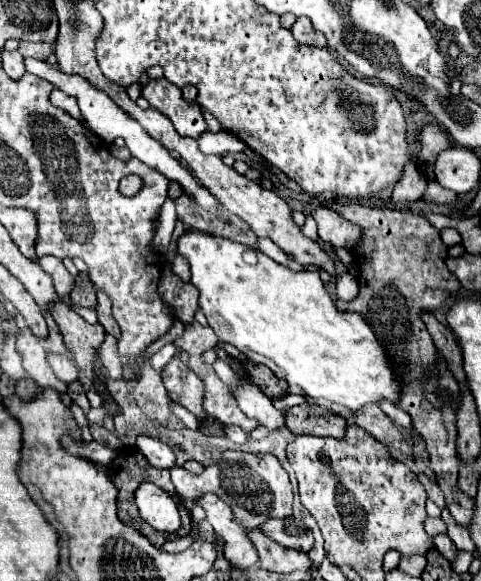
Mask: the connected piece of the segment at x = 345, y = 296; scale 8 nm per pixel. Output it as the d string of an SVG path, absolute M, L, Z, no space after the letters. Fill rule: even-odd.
M343 274L337 280L337 296L339 296L339 300L351 302L357 296L357 292L359 292L359 284L349 274Z

